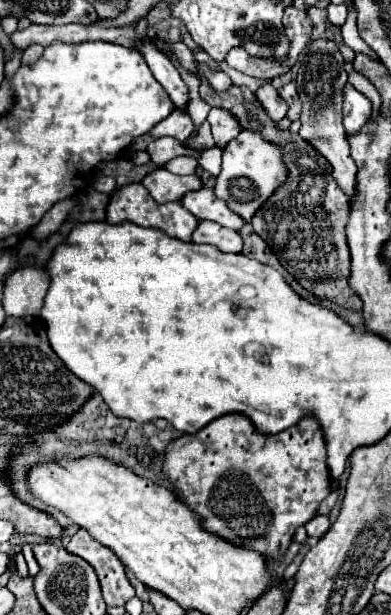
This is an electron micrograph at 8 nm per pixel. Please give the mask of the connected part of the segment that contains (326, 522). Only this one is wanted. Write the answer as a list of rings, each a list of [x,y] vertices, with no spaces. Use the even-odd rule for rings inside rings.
[[[318,514],[318,516],[314,516],[308,524],[306,524],[306,532],[308,532],[308,536],[322,536],[322,534],[326,534],[326,530],[330,528],[330,518],[328,518],[328,514]]]

